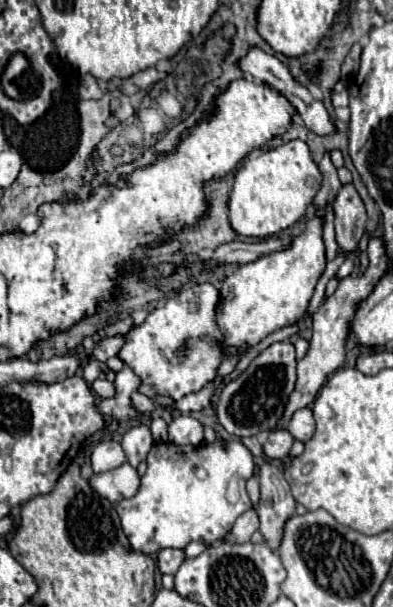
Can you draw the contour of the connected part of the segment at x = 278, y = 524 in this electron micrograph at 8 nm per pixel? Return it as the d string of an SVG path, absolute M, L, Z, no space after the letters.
M263 463L259 471L261 501L255 507L261 521L261 535L271 551L277 551L283 539L285 523L295 515L295 499L289 491L289 483L283 477L283 469L275 463Z

